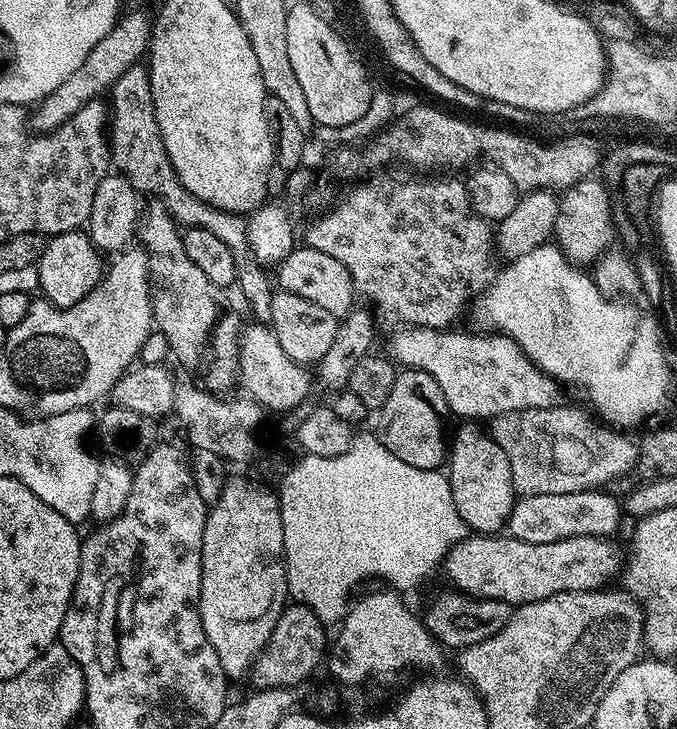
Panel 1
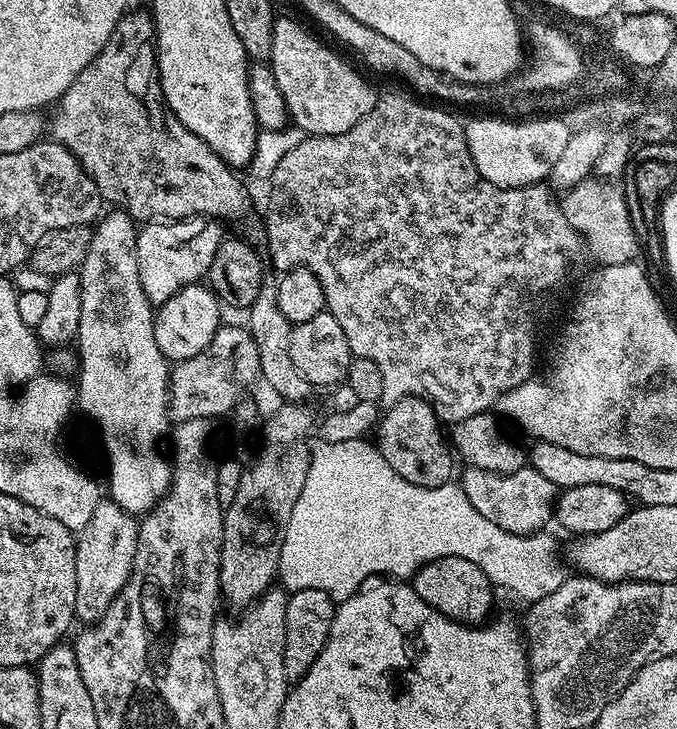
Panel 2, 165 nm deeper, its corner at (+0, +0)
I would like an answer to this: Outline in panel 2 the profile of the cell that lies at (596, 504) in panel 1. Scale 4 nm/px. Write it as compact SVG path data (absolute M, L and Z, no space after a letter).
M525 466L513 472L483 472L480 468L463 469L464 473L458 476L458 483L466 498L470 498L470 506L494 522L494 526L502 526L510 534L528 536L532 532L539 532L545 527L547 520L554 516L554 505L558 489L550 478L538 474L531 466Z

